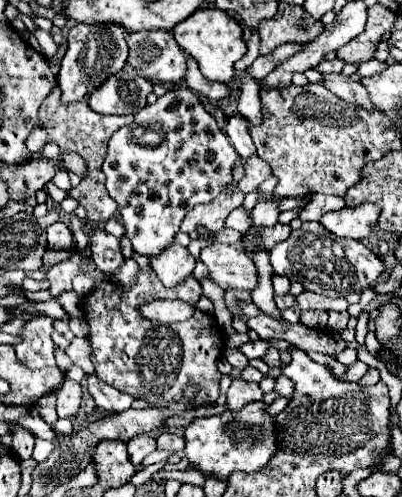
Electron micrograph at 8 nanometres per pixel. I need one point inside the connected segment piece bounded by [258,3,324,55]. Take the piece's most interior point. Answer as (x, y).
(292, 24)

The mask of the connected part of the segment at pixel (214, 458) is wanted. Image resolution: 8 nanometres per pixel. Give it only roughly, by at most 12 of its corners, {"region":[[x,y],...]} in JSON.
{"region":[[254,401],[190,421],[184,453],[228,481],[276,453],[274,419]]}

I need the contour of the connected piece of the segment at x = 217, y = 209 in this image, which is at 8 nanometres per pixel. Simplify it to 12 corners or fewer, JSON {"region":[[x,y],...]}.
{"region":[[240,189],[194,207],[180,229],[192,233],[224,229],[228,213],[240,207]]}

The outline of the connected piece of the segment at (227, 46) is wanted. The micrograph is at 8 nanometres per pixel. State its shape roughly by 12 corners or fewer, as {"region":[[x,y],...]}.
{"region":[[216,7],[172,29],[202,75],[228,83],[246,53],[240,23]]}

